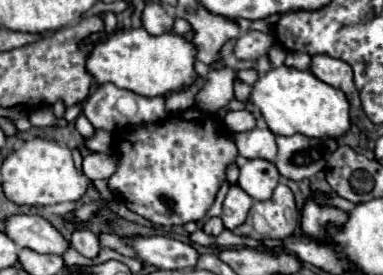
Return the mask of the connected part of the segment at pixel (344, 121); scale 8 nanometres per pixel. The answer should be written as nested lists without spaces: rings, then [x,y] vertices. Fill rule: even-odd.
[[[288,66],[272,68],[258,78],[250,100],[256,104],[274,134],[292,136],[298,132],[304,136],[340,138],[350,130],[350,104],[344,92],[318,80],[310,70],[296,70]]]

